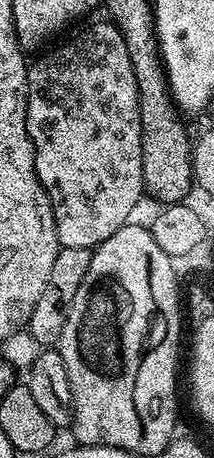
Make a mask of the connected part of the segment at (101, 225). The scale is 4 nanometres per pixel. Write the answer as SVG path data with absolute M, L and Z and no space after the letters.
M104 21L32 63L25 96L33 163L53 205L57 243L87 251L119 232L145 194L135 72L119 28Z

